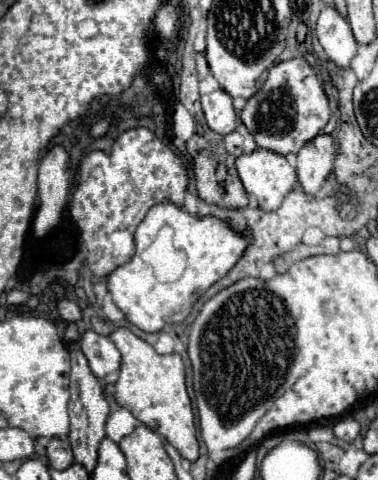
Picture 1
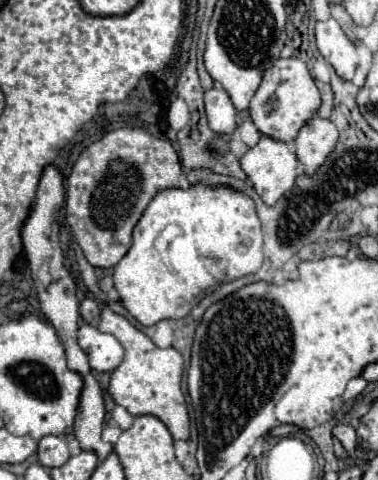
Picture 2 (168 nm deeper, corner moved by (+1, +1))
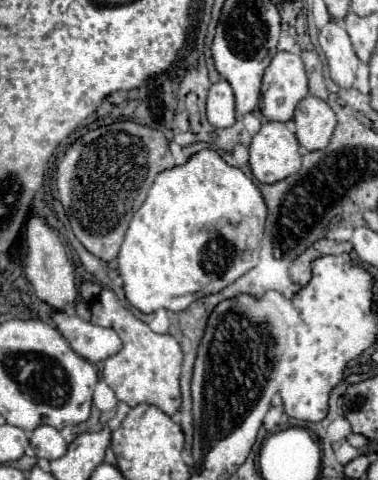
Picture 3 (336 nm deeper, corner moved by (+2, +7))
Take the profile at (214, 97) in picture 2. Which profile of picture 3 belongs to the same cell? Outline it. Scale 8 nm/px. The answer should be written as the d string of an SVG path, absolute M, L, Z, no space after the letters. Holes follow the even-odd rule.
M220 79L210 87L208 103L206 103L206 117L214 127L232 127L236 121L234 111L234 93L226 79Z

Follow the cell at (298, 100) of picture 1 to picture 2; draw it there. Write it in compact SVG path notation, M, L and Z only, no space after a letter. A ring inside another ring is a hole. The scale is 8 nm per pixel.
M291 57L291 59L277 59L263 73L263 81L255 97L251 99L249 115L255 127L259 129L259 133L289 143L299 135L303 123L307 123L307 119L311 119L317 113L319 105L321 105L321 97L313 75L309 73L307 65L301 59Z

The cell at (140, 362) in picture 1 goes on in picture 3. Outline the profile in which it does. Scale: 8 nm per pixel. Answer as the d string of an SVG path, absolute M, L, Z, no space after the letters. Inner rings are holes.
M110 289L100 291L100 295L92 301L90 311L92 311L90 321L94 325L112 327L124 343L122 351L108 357L102 369L102 379L116 393L118 401L124 401L130 407L136 407L140 403L156 405L164 413L172 415L180 407L178 377L180 377L180 367L182 367L182 349L178 341L168 333L166 335L154 333L144 321L140 321L128 309L124 309Z

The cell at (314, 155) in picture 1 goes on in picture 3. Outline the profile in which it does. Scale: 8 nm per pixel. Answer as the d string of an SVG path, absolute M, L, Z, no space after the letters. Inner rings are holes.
M308 95L296 105L294 127L300 145L306 151L318 151L330 143L336 129L336 115L326 101Z

